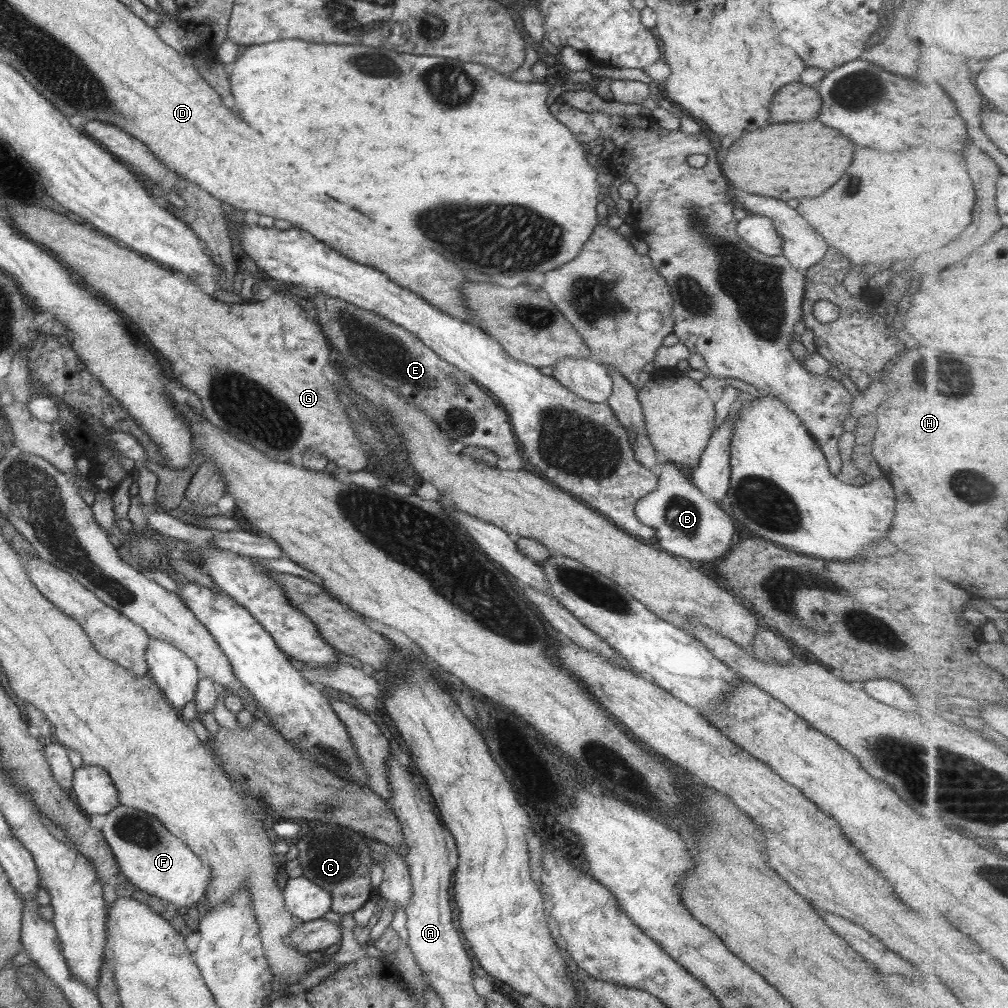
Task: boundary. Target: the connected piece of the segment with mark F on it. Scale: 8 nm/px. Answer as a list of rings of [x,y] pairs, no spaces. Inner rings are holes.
[[[115,806],[105,816],[105,824],[100,831],[110,846],[121,874],[134,888],[164,900],[175,908],[187,908],[205,894],[210,868],[205,868],[206,864],[167,832],[155,817],[130,807]]]

